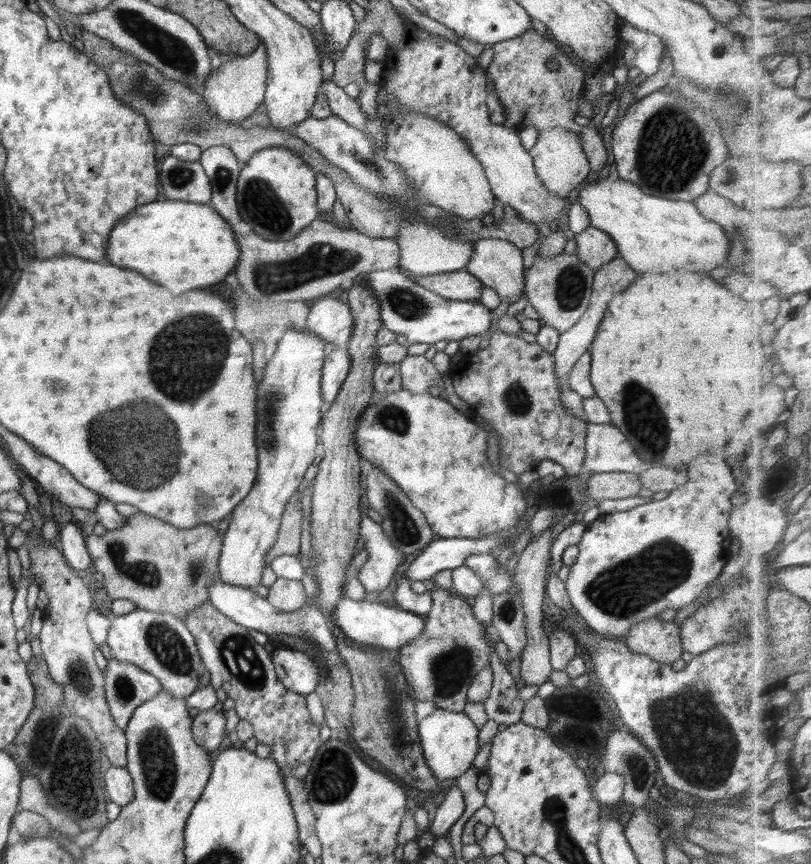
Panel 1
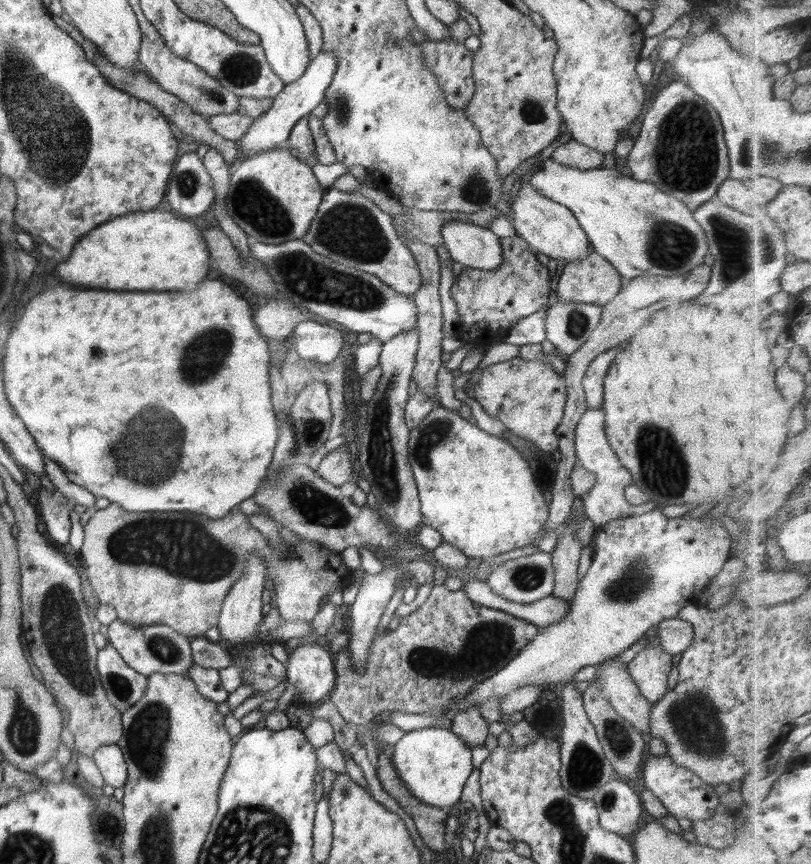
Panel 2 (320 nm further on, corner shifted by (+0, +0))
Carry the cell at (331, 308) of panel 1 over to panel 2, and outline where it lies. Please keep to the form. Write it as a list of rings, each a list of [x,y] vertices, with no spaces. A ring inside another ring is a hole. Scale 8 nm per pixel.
[[[300,322],[294,330],[293,346],[300,358],[320,364],[330,364],[340,354],[342,332],[327,324]]]

